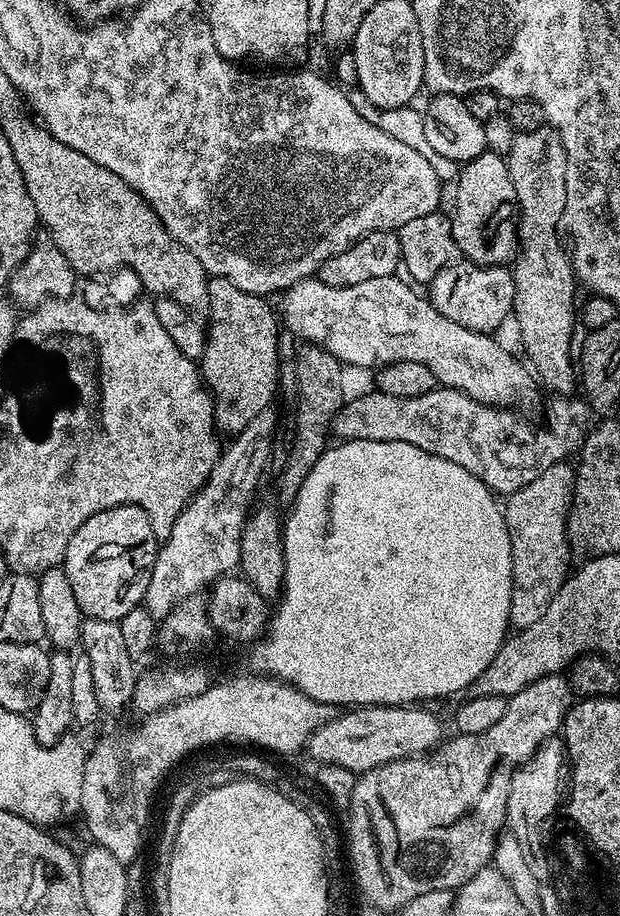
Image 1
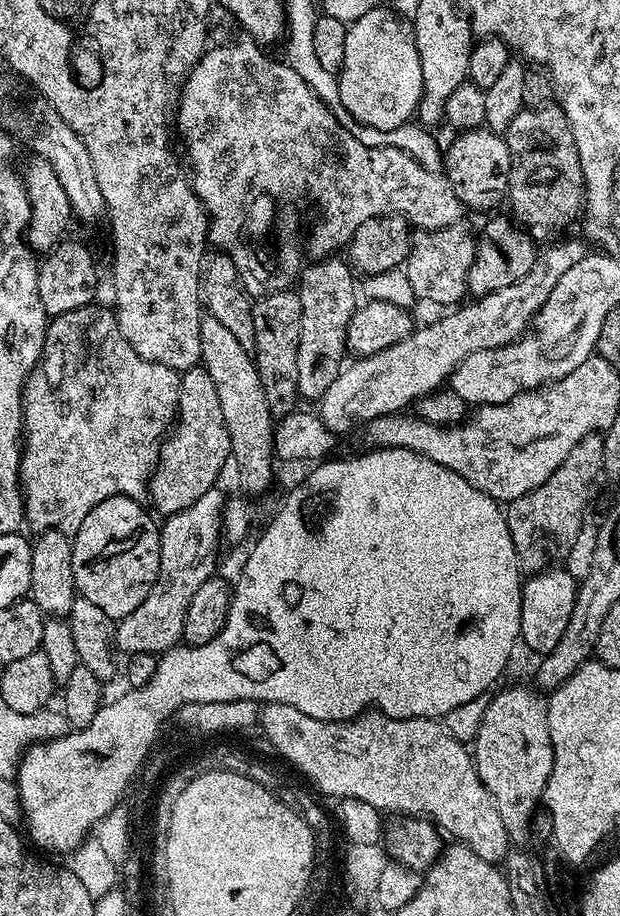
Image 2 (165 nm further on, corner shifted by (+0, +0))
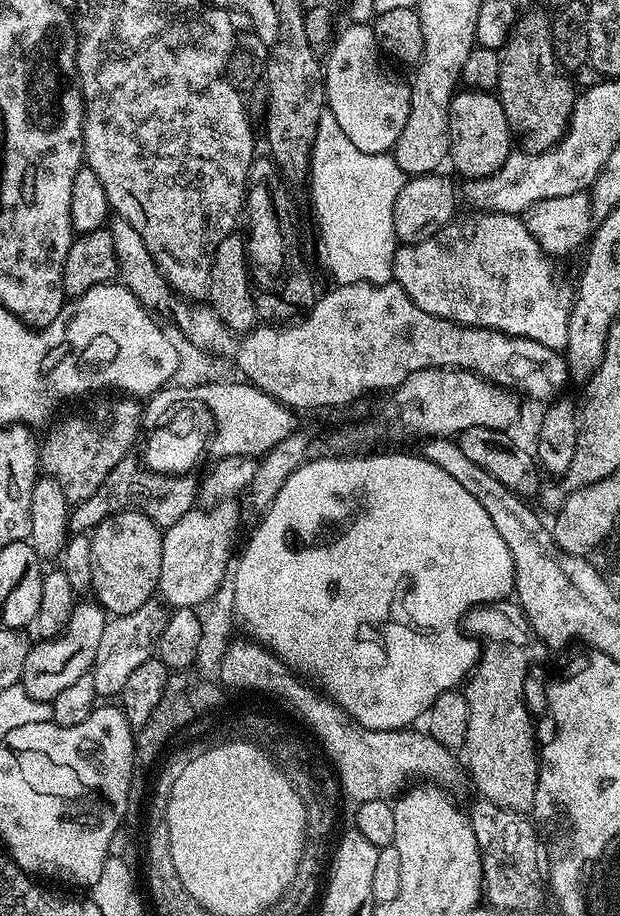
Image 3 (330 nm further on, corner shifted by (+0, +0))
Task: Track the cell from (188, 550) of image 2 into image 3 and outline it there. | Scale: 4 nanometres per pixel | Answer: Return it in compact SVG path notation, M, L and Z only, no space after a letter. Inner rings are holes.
M149 602L138 606L138 610L125 616L112 616L105 623L102 630L102 642L98 646L98 654L94 658L90 673L94 678L94 690L97 697L119 697L130 674L134 674L135 668L142 666L142 662L153 659L168 617L169 613L163 603Z

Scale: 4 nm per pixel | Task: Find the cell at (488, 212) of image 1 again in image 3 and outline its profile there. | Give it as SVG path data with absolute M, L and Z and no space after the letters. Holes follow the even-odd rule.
M488 90L457 91L448 111L448 160L461 172L461 177L477 180L502 170L502 162L512 151L514 133L506 122L499 95Z

